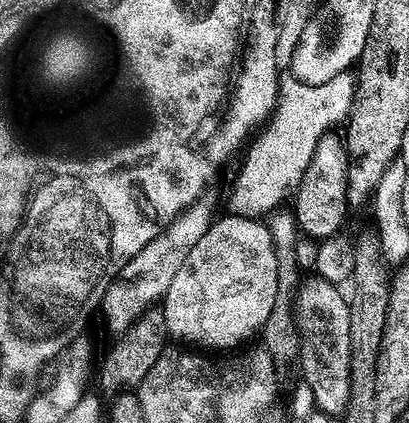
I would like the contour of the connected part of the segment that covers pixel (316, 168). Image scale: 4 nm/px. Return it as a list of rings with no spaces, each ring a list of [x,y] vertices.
[[[330,136],[319,145],[314,159],[308,168],[298,189],[292,196],[292,215],[297,229],[311,240],[323,240],[335,237],[346,218],[348,203],[346,200],[346,148],[341,137]]]

